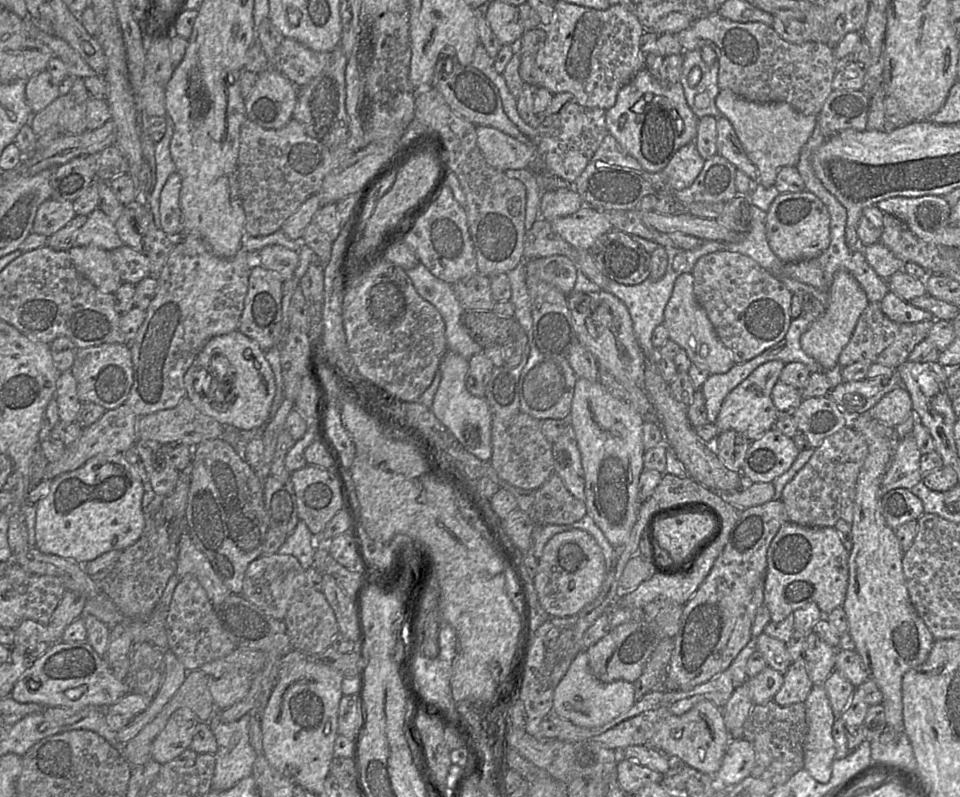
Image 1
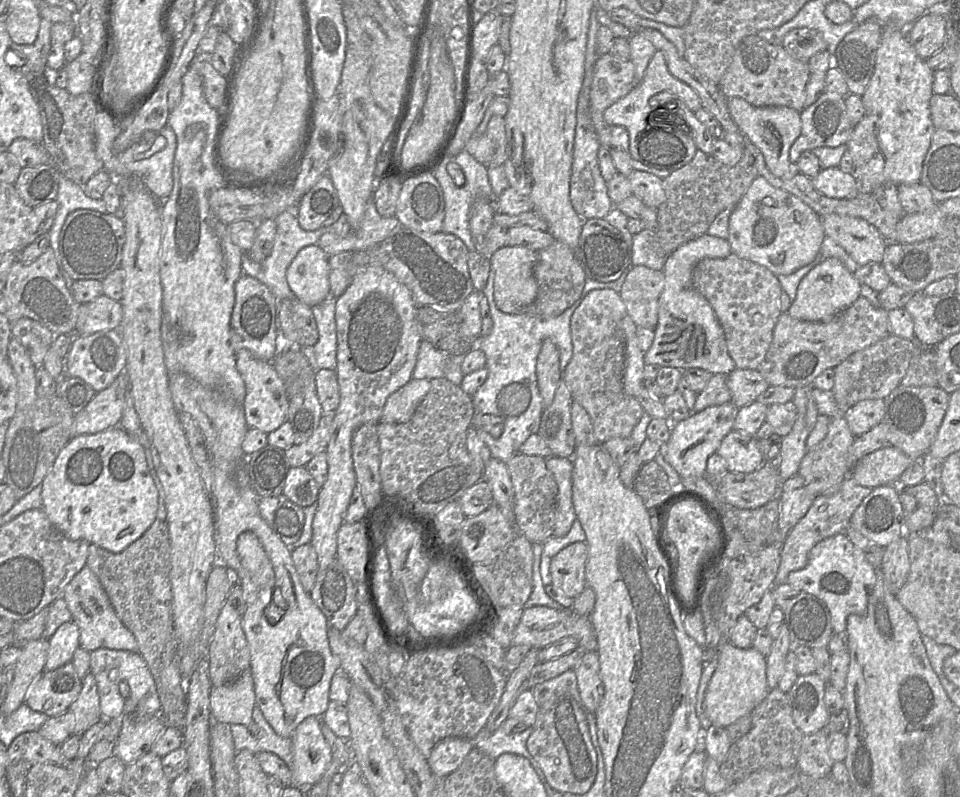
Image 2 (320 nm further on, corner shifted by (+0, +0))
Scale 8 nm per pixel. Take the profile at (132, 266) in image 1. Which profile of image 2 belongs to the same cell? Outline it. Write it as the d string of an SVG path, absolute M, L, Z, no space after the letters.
M77 209L67 216L59 236L58 248L63 268L73 281L102 281L120 266L124 242L125 226L120 215Z

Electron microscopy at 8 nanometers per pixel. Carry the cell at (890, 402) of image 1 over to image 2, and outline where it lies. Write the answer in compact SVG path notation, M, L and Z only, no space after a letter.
M866 399L850 406L843 412L850 431L856 437L884 420L884 399Z

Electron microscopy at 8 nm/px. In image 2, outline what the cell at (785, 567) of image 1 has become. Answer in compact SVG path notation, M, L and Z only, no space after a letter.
M838 533L818 542L809 552L807 565L790 572L786 582L825 603L831 615L833 633L836 634L846 630L850 614L866 614L868 597L877 582L877 572L846 534Z

